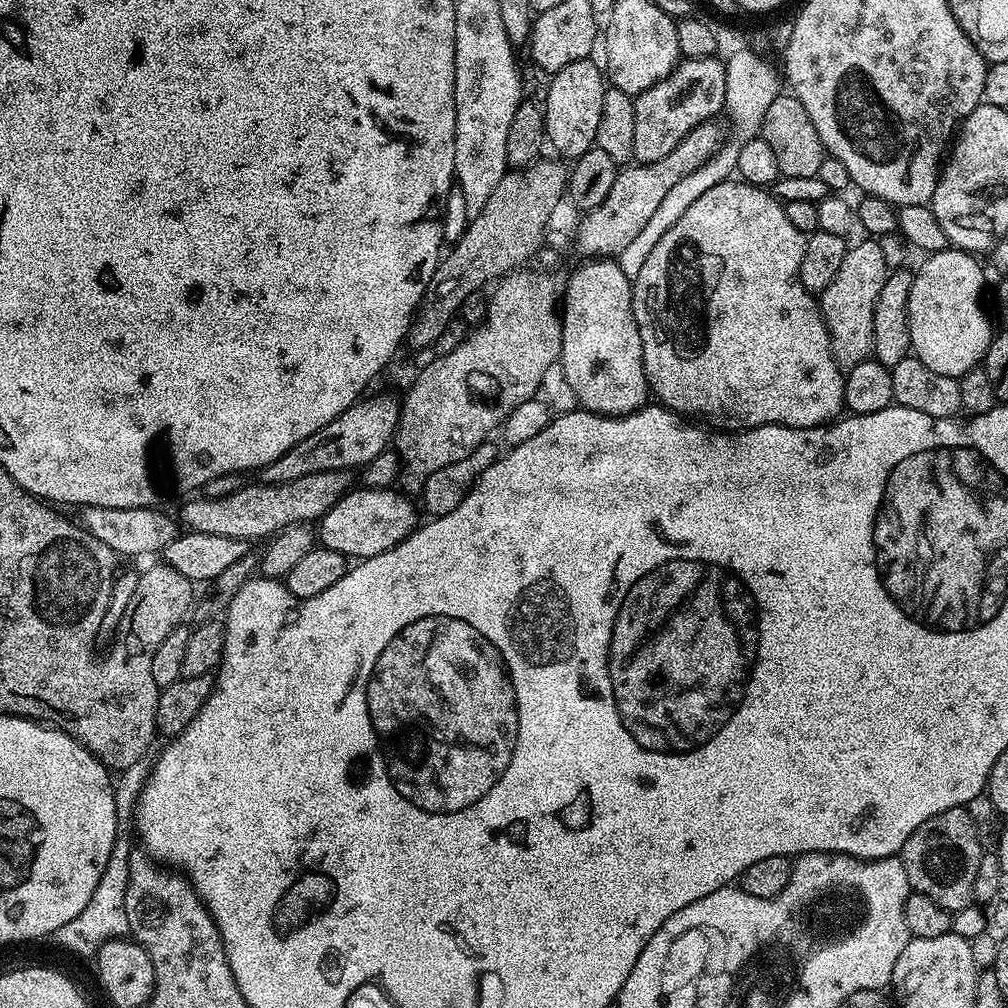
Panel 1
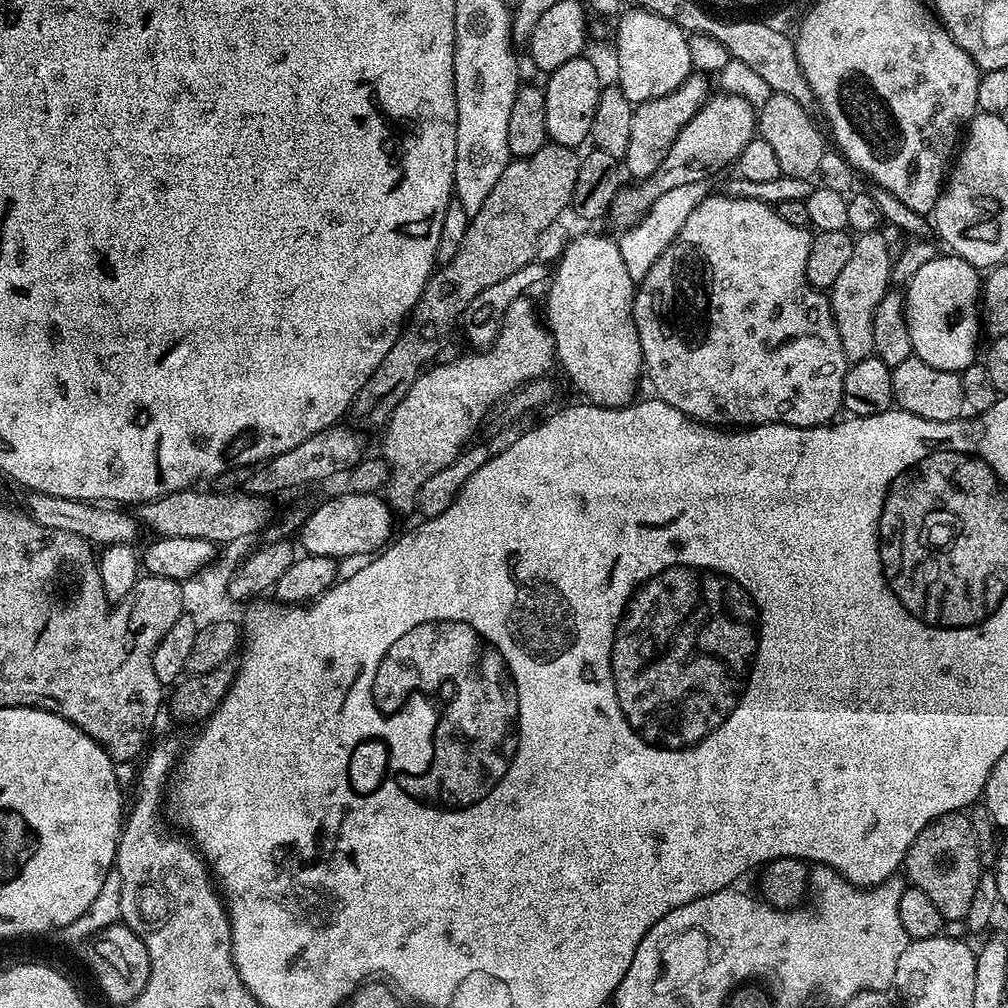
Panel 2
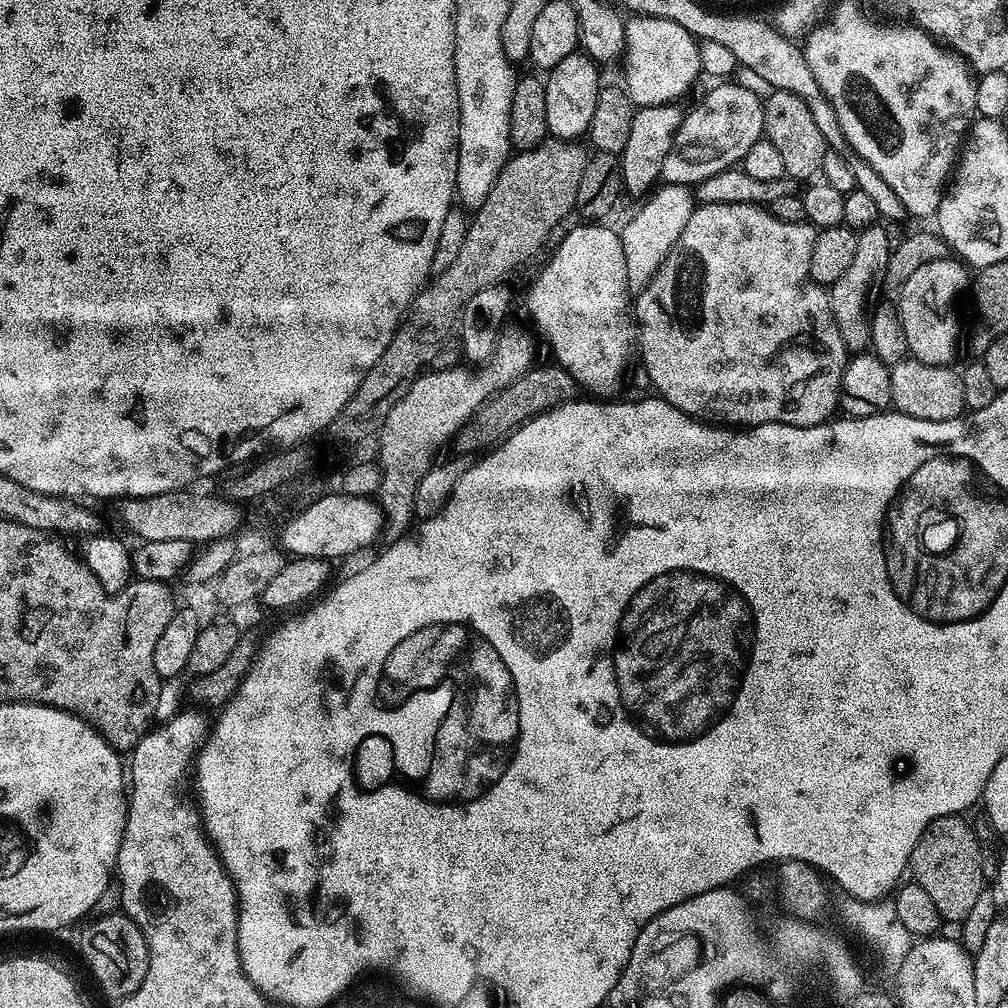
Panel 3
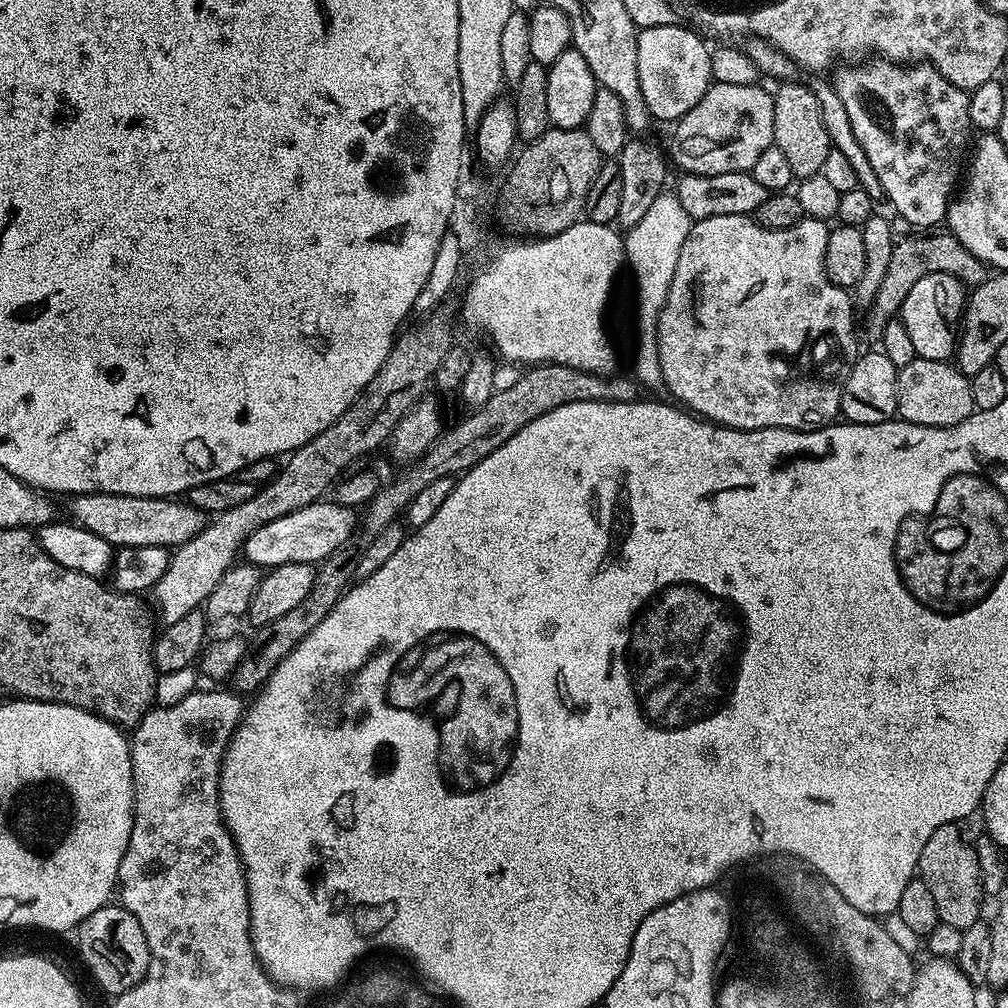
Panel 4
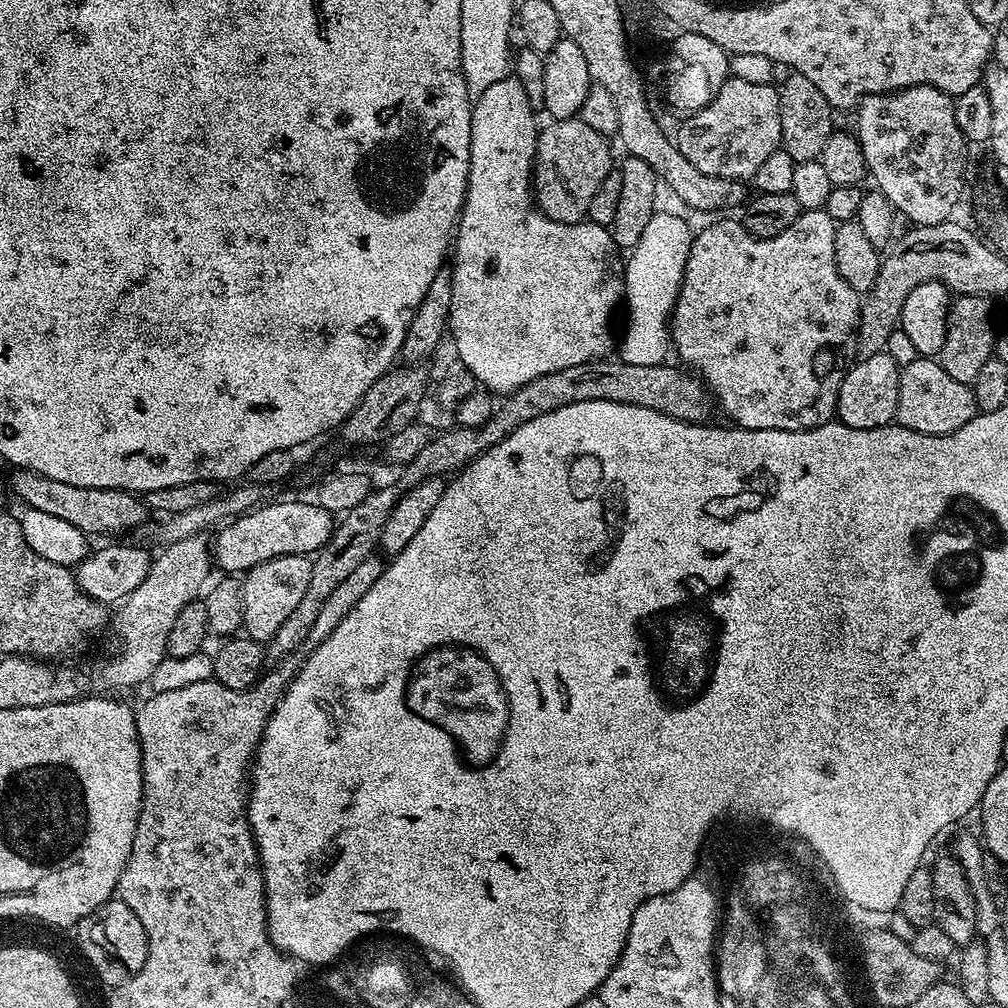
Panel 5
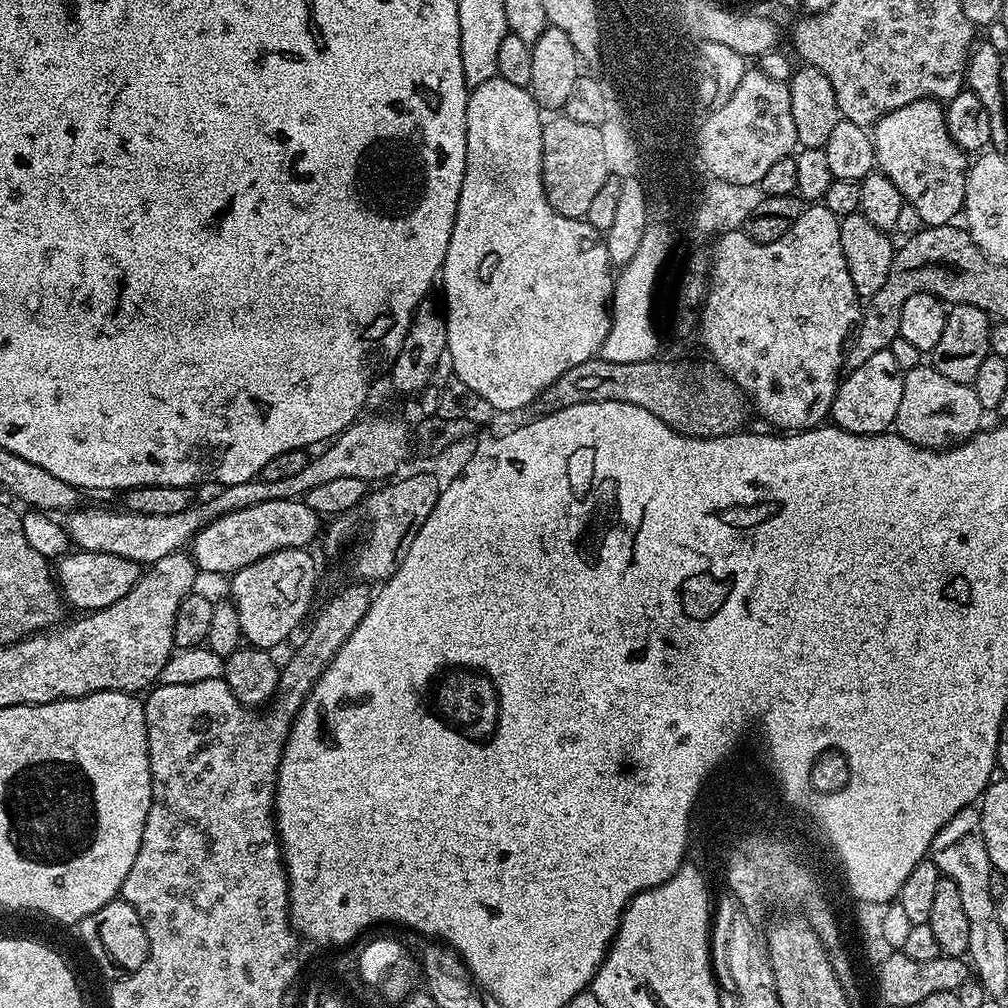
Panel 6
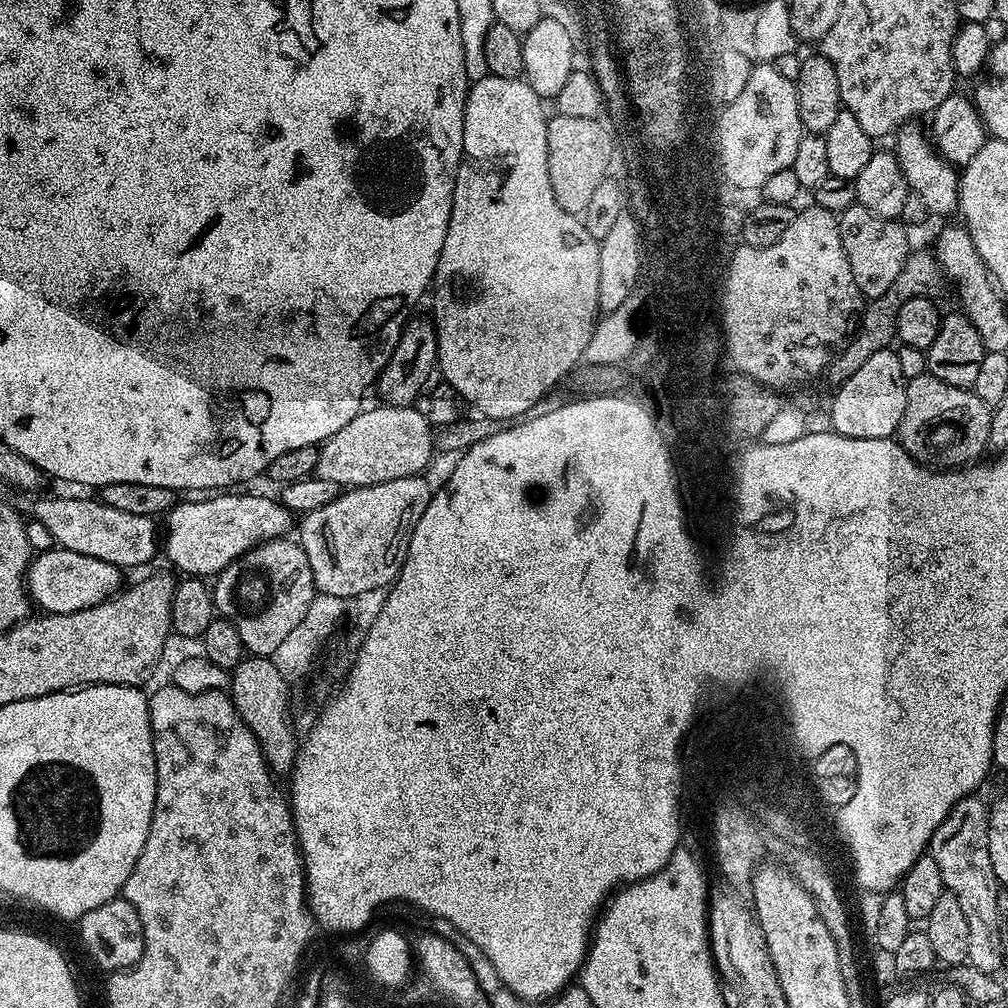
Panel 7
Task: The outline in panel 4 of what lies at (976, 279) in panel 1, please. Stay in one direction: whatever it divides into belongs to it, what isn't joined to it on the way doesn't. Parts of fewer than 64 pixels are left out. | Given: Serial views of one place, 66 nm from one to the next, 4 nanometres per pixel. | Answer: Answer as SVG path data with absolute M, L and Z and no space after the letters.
M931 272L910 286L898 319L906 326L906 334L910 334L910 343L919 359L947 361L955 353L958 325L965 303L965 285L945 272Z

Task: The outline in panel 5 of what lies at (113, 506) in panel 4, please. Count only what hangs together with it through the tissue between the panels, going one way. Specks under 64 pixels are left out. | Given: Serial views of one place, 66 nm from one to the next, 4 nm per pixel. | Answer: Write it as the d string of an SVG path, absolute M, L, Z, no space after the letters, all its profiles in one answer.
M17 468L11 474L13 476L8 484L20 504L29 504L34 510L43 510L45 514L54 514L54 518L63 518L85 534L101 532L108 536L104 538L116 538L119 532L132 532L142 527L150 517L150 509L139 495L123 492L120 488L70 486L70 482L54 482L54 478L46 478L25 468Z

